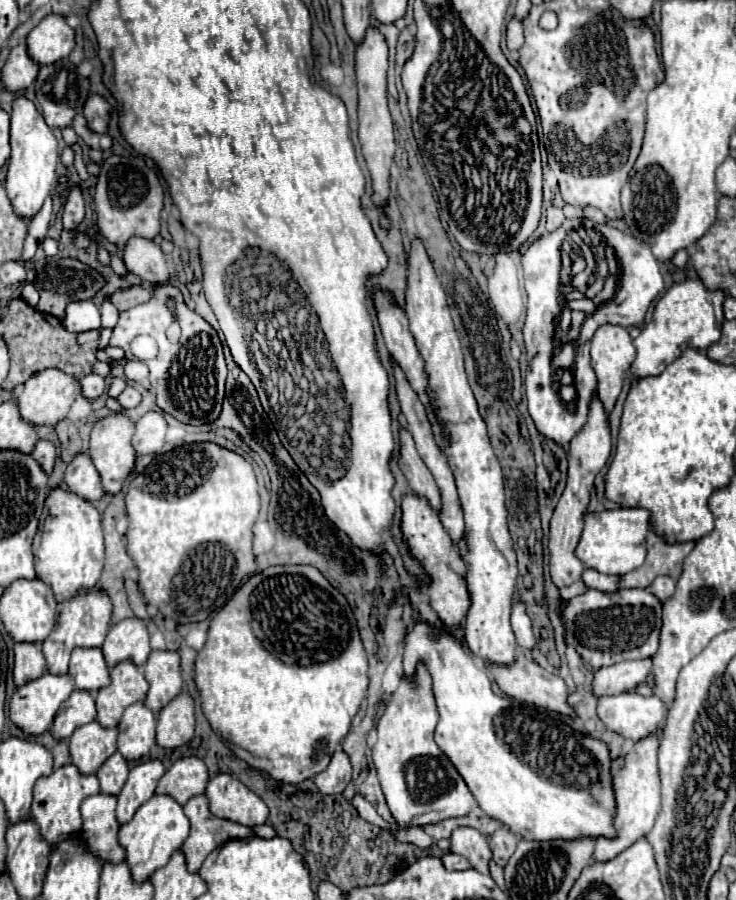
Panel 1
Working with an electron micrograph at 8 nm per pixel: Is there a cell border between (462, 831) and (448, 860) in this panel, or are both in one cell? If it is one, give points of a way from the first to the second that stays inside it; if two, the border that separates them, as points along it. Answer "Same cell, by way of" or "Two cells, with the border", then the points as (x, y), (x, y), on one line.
Two cells, with the border (450, 851), (454, 852), (455, 854), (460, 854), (462, 857), (468, 858), (469, 862), (472, 864), (472, 867)

